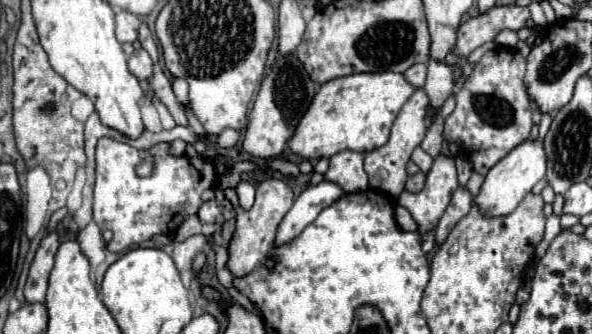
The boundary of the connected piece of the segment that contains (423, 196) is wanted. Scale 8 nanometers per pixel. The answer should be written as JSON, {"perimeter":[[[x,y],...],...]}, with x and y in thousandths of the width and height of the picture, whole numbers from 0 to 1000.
{"perimeter":[[[742,461],[731,479],[715,569],[704,581],[677,575],[671,611],[684,617],[694,635],[694,647],[708,671],[708,701],[715,701],[738,677],[772,557],[775,539],[772,539],[769,473],[755,461]]]}

